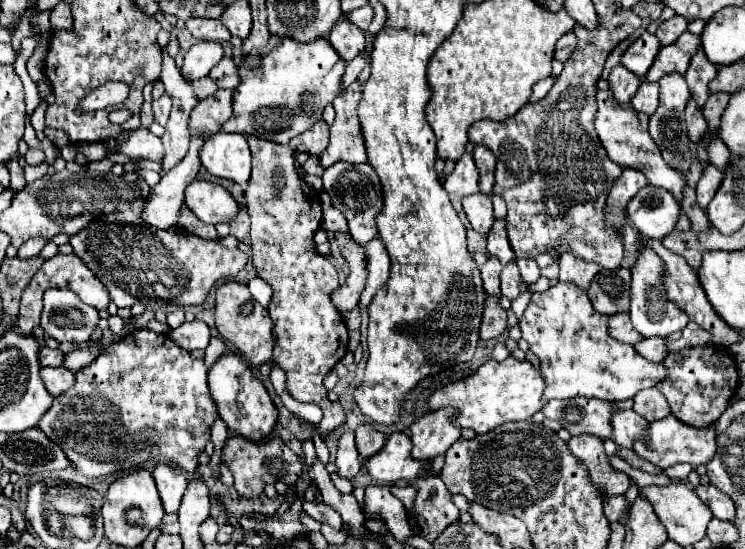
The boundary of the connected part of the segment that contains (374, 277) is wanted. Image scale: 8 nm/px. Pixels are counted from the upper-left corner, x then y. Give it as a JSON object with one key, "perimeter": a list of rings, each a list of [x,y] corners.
{"perimeter":[[[380,238],[370,240],[368,244],[364,244],[366,252],[368,252],[368,284],[366,290],[362,292],[360,304],[368,306],[370,300],[374,298],[374,294],[386,286],[388,276],[390,276],[390,256],[382,244]]]}

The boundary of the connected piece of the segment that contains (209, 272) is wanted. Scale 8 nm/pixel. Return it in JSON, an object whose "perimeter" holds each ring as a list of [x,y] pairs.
{"perimeter":[[[144,198],[134,200],[132,204],[120,204],[116,212],[94,220],[88,228],[84,228],[84,232],[70,236],[74,254],[84,260],[84,264],[100,278],[106,288],[110,288],[110,298],[118,308],[132,308],[136,302],[144,304],[150,310],[156,310],[160,306],[198,306],[204,304],[210,288],[216,282],[236,276],[246,266],[248,254],[240,252],[238,248],[228,250],[222,244],[202,240],[178,226],[168,230],[140,226],[140,212],[144,204]]]}

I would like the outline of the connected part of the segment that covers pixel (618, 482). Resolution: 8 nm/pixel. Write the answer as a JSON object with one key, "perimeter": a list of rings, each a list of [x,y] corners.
{"perimeter":[[[572,436],[568,440],[568,448],[588,466],[590,480],[604,492],[604,496],[624,494],[628,490],[630,476],[610,466],[610,460],[604,452],[604,440],[598,436]]]}

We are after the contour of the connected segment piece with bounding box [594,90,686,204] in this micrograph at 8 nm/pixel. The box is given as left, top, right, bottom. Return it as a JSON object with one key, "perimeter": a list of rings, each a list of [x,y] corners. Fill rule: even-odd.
{"perimeter":[[[598,90],[596,100],[598,100],[598,112],[594,118],[594,126],[608,158],[620,164],[622,168],[636,168],[644,172],[652,186],[668,190],[678,200],[678,204],[682,204],[686,178],[668,162],[664,162],[664,158],[660,156],[660,148],[656,148],[656,142],[648,134],[648,116],[644,116],[642,112],[634,112],[634,108],[616,102],[610,90]]]}

